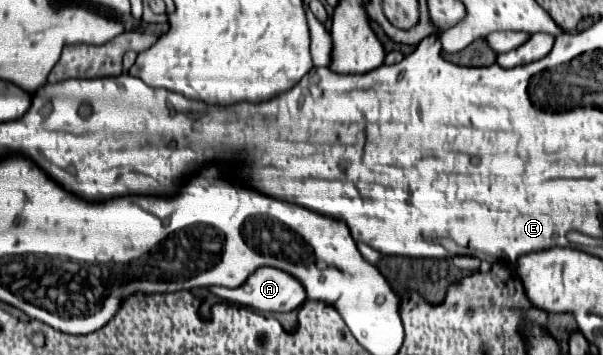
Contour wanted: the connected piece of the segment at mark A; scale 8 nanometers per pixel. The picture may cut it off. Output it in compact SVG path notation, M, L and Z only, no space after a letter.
M259 267L241 287L210 286L209 291L225 301L241 303L257 311L293 311L307 299L305 287L291 275L275 267Z

